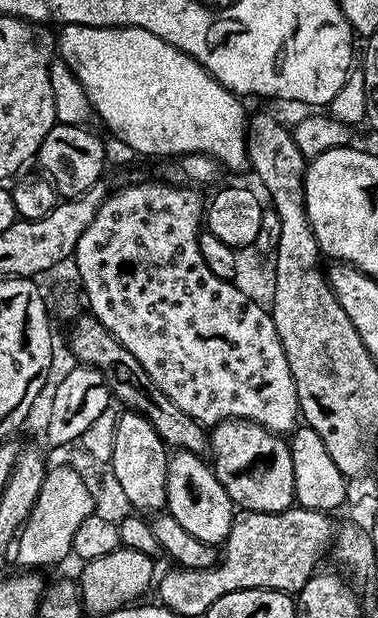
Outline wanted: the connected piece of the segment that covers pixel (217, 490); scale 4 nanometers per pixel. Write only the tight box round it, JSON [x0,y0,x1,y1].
[165,451,236,546]

